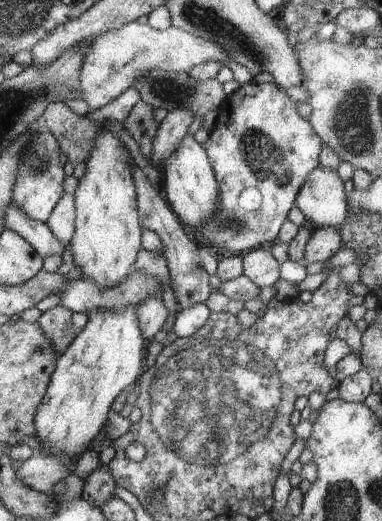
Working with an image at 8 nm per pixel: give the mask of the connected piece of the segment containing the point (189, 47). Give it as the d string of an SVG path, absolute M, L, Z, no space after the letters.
M132 21L122 28L108 30L86 48L80 71L82 99L88 104L90 112L95 111L118 98L135 85L136 78L152 70L188 72L204 62L222 62L226 65L228 59L230 54L223 46L218 46L212 40L204 40L187 30L172 25L168 30L158 30L148 24Z

